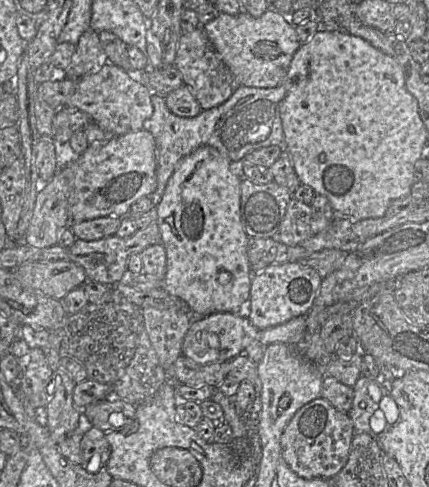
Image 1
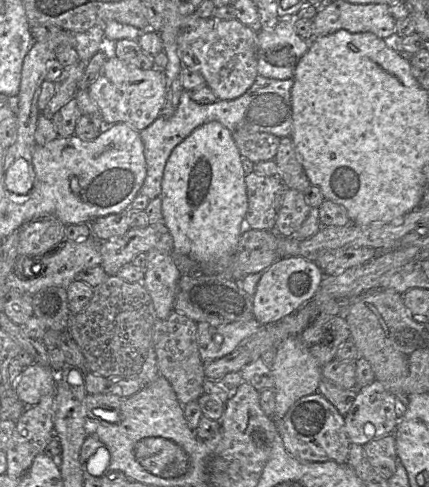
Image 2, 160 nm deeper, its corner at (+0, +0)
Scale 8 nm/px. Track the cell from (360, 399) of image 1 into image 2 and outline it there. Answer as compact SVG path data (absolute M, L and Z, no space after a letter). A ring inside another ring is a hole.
M374 380L370 385L358 388L357 396L345 415L345 432L351 444L365 445L384 435L393 435L399 419L396 397L381 382Z

